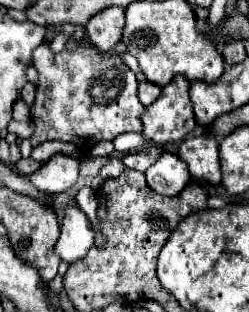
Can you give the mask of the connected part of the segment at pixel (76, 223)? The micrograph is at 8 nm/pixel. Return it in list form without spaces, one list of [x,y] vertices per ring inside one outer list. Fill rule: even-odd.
[[[70,200],[62,218],[62,234],[56,244],[56,252],[68,264],[84,258],[94,244],[94,226],[80,210],[76,200]]]

